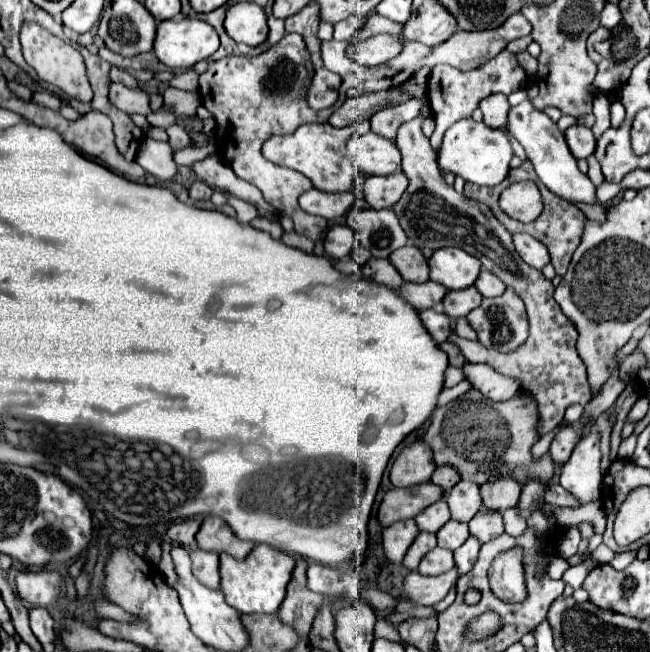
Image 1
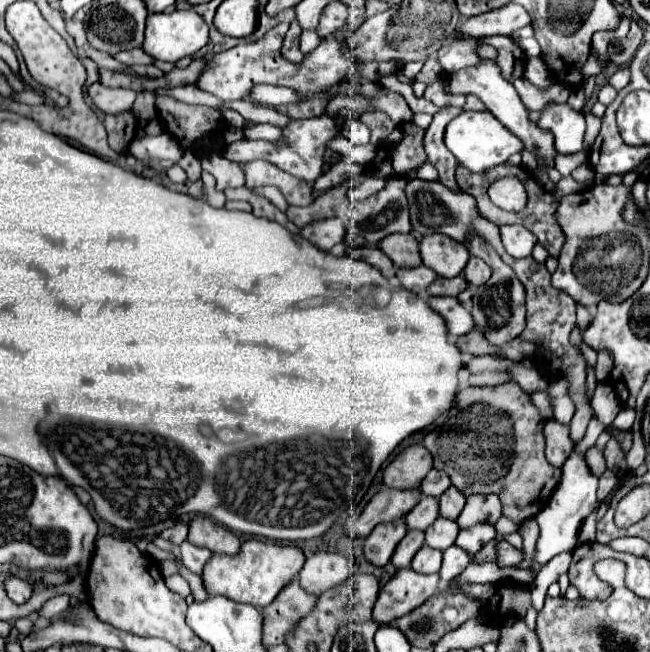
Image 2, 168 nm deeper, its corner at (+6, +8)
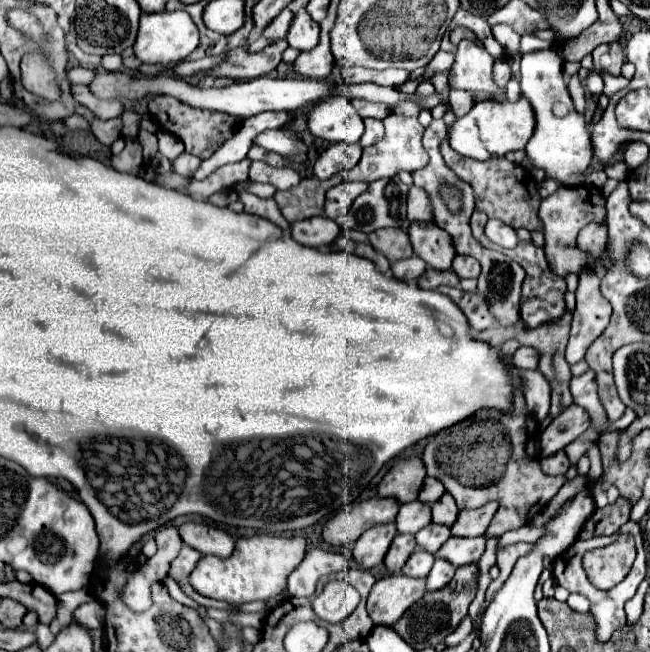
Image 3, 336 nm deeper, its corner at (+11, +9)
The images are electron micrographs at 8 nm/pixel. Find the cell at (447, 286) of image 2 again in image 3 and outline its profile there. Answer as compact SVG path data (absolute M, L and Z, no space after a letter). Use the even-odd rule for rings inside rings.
M430 267L426 269L424 277L420 277L420 281L418 281L420 289L436 289L440 285L458 287L458 283L460 283L460 279L458 279L456 273L452 273L452 271L434 271Z

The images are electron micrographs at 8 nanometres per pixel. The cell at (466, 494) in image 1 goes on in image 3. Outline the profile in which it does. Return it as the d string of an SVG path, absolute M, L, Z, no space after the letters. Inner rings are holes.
M444 493L436 503L430 505L432 507L432 521L434 523L444 523L444 525L452 525L458 517L458 505L452 499L450 493Z

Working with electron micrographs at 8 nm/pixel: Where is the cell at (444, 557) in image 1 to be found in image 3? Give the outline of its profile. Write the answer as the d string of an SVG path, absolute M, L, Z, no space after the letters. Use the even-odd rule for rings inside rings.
M418 549L410 555L410 559L406 561L402 573L408 575L408 577L426 577L432 569L432 563L434 563L434 555L426 553L424 549Z

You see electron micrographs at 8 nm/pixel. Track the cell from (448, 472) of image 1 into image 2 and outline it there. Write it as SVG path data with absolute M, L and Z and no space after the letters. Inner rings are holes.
M431 470L425 476L425 480L421 482L419 490L421 490L423 496L435 496L435 498L439 498L449 486L451 486L451 480L449 480L447 474L443 474L439 470Z

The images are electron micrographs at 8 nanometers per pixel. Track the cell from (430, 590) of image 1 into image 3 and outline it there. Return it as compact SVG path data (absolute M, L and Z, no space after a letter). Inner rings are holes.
M388 575L374 583L368 595L368 615L374 625L394 625L402 613L422 599L426 593L426 579L408 575Z

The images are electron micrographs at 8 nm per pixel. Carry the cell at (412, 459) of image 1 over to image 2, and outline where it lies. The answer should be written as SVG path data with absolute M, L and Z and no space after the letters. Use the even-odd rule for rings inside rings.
M409 446L383 470L383 482L389 488L417 488L433 468L433 458L425 446Z

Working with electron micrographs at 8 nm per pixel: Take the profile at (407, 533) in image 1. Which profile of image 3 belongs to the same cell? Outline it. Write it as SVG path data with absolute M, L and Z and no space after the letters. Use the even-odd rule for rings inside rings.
M386 523L386 525L376 525L372 529L368 529L354 545L354 559L360 567L364 569L372 569L376 565L380 565L388 553L388 547L392 543L392 539L396 537L398 529L394 523Z

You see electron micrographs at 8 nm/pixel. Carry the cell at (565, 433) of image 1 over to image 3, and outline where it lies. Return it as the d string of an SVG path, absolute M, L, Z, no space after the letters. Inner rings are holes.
M560 451L560 453L554 453L552 457L544 457L540 461L540 465L542 465L544 473L564 475L568 471L568 467L570 467L570 461L568 461L568 455L564 451Z

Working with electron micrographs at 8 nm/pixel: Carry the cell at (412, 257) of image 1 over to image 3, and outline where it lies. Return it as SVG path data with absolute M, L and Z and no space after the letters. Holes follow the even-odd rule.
M380 229L376 233L370 233L368 239L374 249L378 249L382 255L388 257L390 263L410 259L414 255L408 233L404 233L402 229Z

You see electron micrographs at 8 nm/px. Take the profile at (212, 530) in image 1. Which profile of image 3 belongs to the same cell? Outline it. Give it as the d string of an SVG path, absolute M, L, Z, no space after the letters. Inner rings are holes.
M184 523L180 525L180 537L186 545L194 547L202 555L228 557L234 551L234 539L216 527L204 523Z

